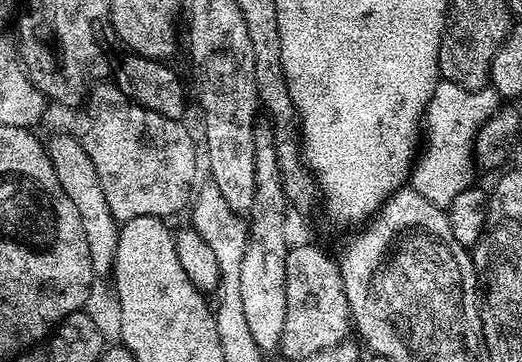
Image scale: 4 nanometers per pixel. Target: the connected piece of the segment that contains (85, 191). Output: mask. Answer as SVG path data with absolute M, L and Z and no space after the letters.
M71 132L56 133L52 138L47 138L46 148L50 163L54 167L54 175L58 183L62 183L62 191L66 191L66 199L74 203L78 219L82 219L82 235L86 235L86 247L90 251L93 274L111 274L120 225L110 215L110 207L106 204L102 183L98 183L98 171L94 171L94 163L90 163L90 155L86 155L86 151L81 147L79 136Z

